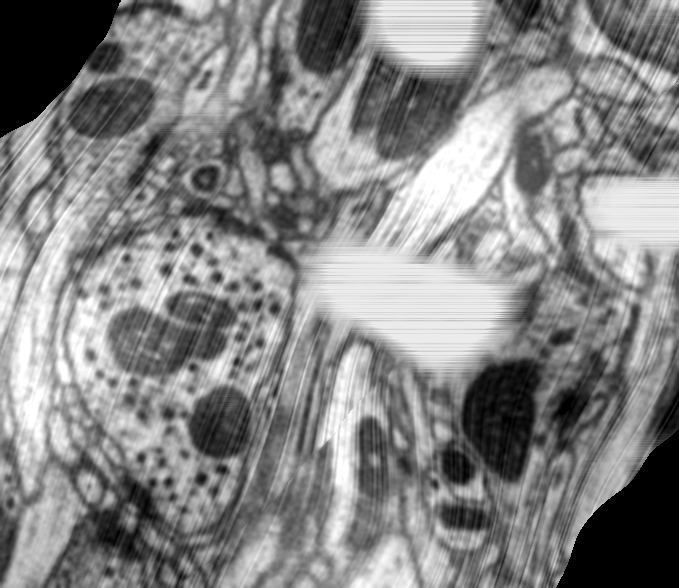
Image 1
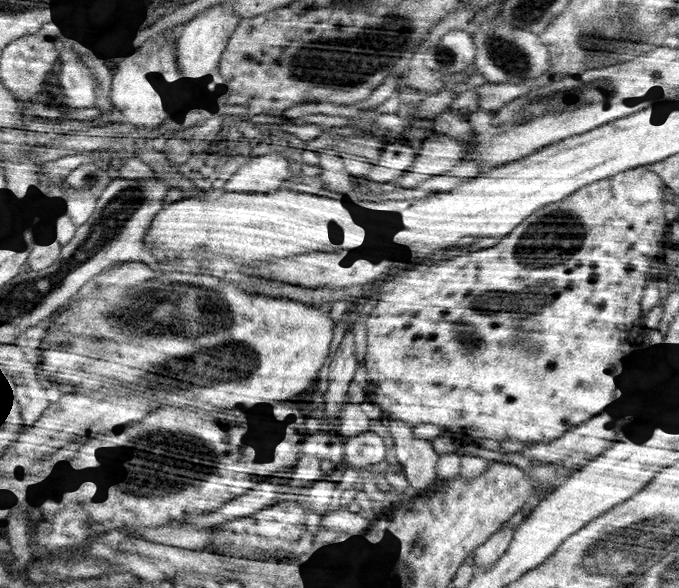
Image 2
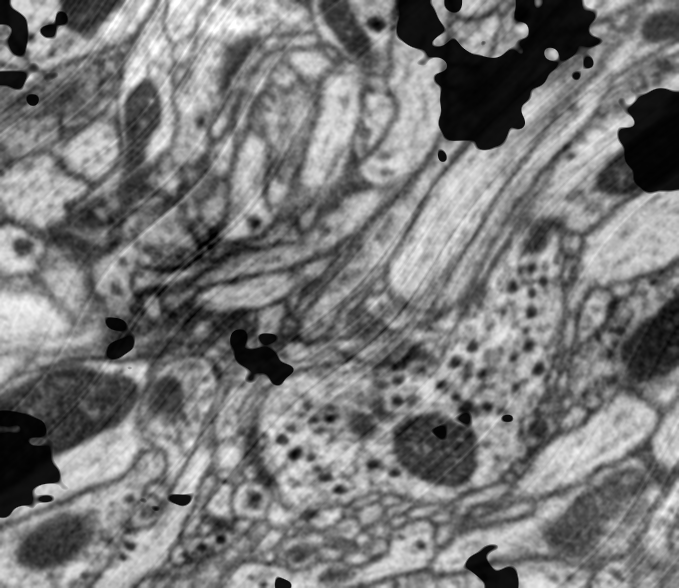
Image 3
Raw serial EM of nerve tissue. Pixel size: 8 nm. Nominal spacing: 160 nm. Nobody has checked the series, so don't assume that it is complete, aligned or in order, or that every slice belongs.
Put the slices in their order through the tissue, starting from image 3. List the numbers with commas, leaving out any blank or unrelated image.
3, 1, 2

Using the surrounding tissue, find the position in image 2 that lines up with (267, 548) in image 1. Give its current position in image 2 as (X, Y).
(650, 135)

